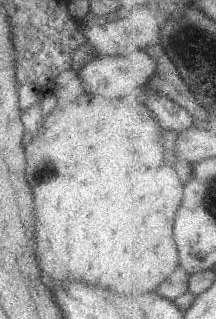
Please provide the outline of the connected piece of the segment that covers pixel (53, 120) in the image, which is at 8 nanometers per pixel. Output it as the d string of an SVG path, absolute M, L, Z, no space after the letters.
M80 95L78 98L67 100L65 103L59 103L58 101L49 102L49 109L46 112L46 115L43 117L44 120L41 123L41 127L36 131L35 137L31 140L31 143L28 143L24 148L24 155L26 159L26 166L24 169L26 175L26 181L29 181L31 185L31 191L33 191L33 215L35 215L35 255L37 255L37 261L39 261L39 269L43 275L51 277L53 283L63 283L67 279L75 279L75 281L83 281L87 285L97 285L97 287L103 287L103 289L109 289L109 291L117 291L121 295L141 295L141 293L155 293L159 289L159 285L175 273L175 269L179 267L179 251L177 251L177 242L174 236L174 221L176 215L181 207L181 201L184 198L184 186L177 175L177 169L175 165L167 159L167 145L161 136L163 129L160 127L158 120L154 118L154 114L147 109L147 106L143 101L141 103L135 103L133 105L133 99L105 99L101 96L95 95Z

